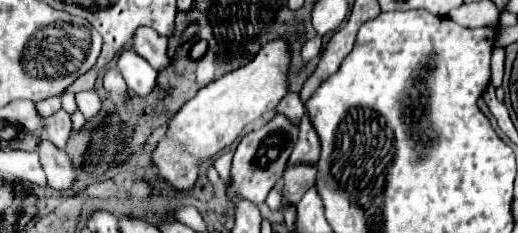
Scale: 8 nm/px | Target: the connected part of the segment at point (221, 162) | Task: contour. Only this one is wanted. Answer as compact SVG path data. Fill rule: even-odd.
M224 152L221 156L217 156L215 160L213 160L213 168L219 172L219 178L223 180L223 184L225 184L225 188L229 188L229 184L231 184L231 166L234 152Z

